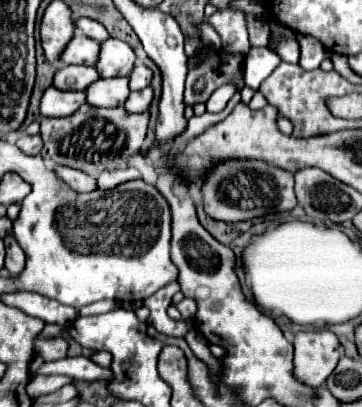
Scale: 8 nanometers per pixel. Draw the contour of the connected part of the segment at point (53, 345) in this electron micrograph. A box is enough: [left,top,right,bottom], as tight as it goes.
[35,336,69,360]

